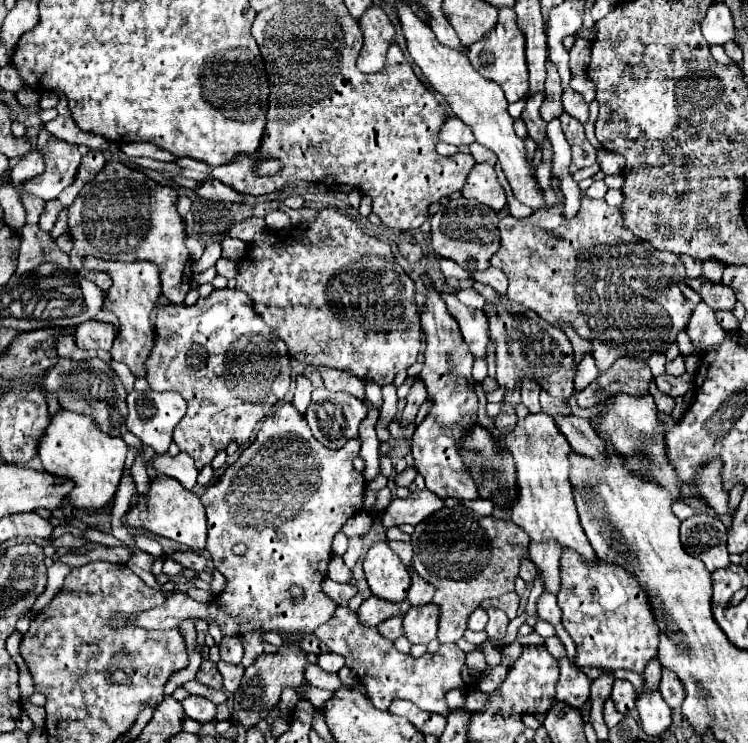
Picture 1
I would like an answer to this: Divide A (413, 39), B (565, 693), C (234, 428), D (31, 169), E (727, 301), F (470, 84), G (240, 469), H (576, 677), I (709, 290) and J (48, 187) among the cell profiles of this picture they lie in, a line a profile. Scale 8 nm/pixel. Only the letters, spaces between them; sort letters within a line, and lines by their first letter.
A F
B H
C
D
E I
G
J

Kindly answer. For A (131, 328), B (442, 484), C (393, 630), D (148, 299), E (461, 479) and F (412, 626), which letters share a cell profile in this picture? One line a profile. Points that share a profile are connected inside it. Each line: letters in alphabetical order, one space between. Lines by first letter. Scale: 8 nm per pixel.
A D
B E
C
F

